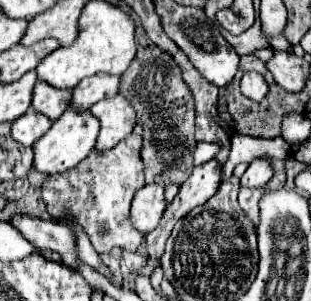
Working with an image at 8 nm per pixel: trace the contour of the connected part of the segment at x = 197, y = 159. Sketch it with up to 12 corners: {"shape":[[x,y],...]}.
{"shape":[[198,143],[194,165],[214,159],[214,143]]}

